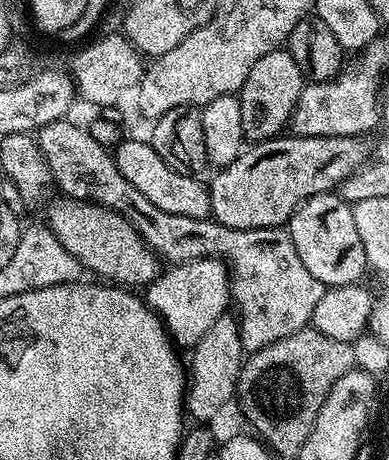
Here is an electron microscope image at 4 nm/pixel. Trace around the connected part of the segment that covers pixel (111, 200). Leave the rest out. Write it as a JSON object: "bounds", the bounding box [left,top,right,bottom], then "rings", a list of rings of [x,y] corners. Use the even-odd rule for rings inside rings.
{"bounds":[38,120,325,351],"rings":[[[69,120],[51,122],[41,126],[38,131],[38,141],[42,156],[46,156],[46,164],[50,164],[50,172],[55,189],[60,189],[61,195],[77,198],[79,202],[95,202],[107,210],[118,212],[146,240],[146,244],[161,259],[168,264],[192,262],[195,258],[222,258],[228,264],[230,271],[230,298],[234,303],[235,317],[240,323],[240,339],[245,351],[261,350],[294,332],[305,329],[314,316],[314,308],[318,300],[322,300],[325,286],[306,269],[306,264],[298,260],[298,252],[290,240],[287,229],[273,228],[271,230],[235,230],[226,228],[221,222],[211,217],[191,218],[190,216],[174,216],[170,212],[162,212],[162,208],[154,208],[122,172],[118,172],[115,157],[109,147],[98,144],[94,136],[88,134],[83,125],[75,126]]]}

